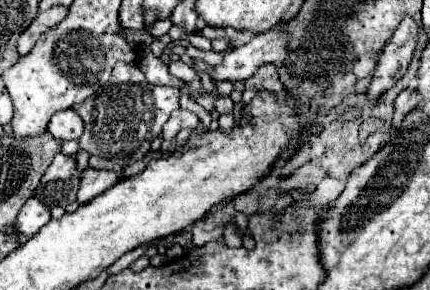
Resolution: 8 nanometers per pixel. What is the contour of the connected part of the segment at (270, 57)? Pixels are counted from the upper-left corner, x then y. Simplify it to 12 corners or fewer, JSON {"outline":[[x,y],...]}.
{"outline":[[280,26],[224,54],[216,78],[248,80],[258,66],[288,56]]}

